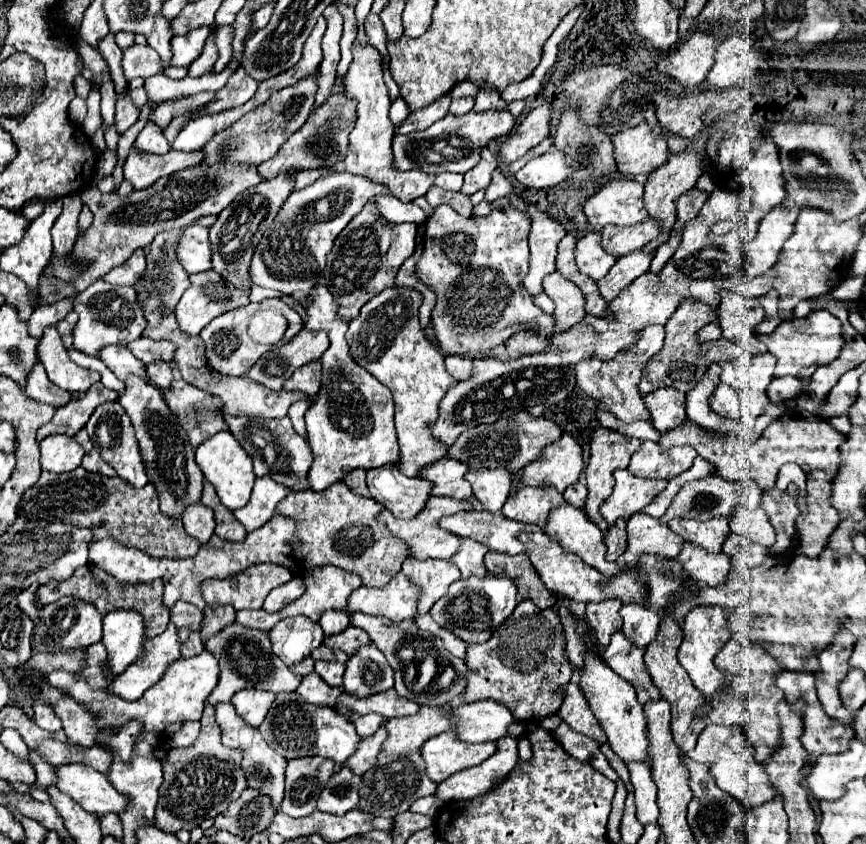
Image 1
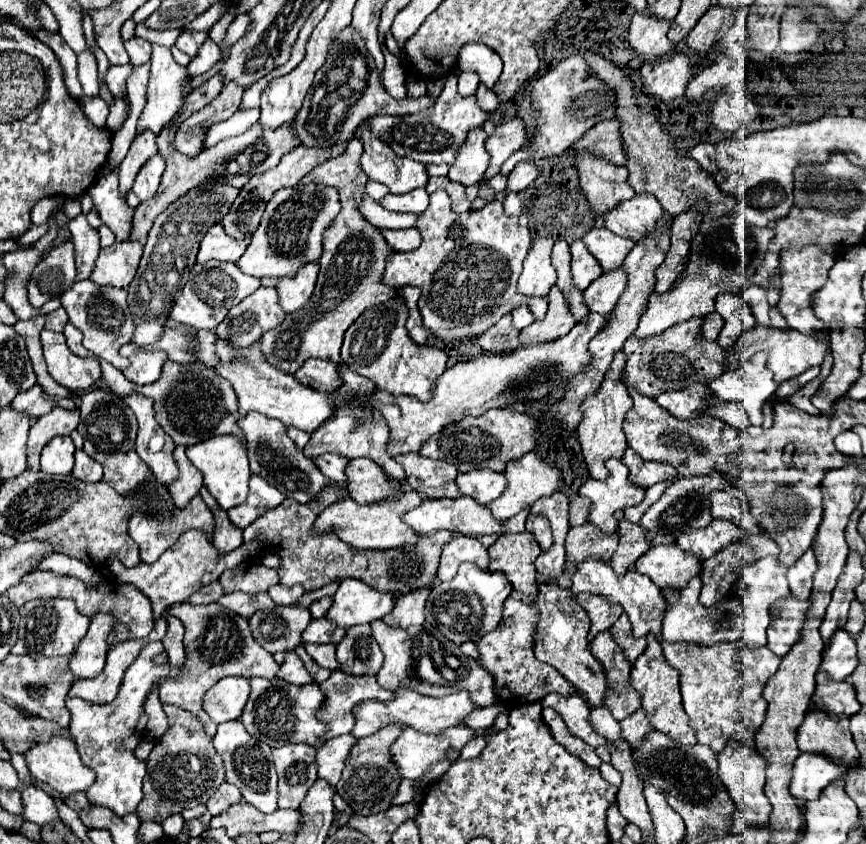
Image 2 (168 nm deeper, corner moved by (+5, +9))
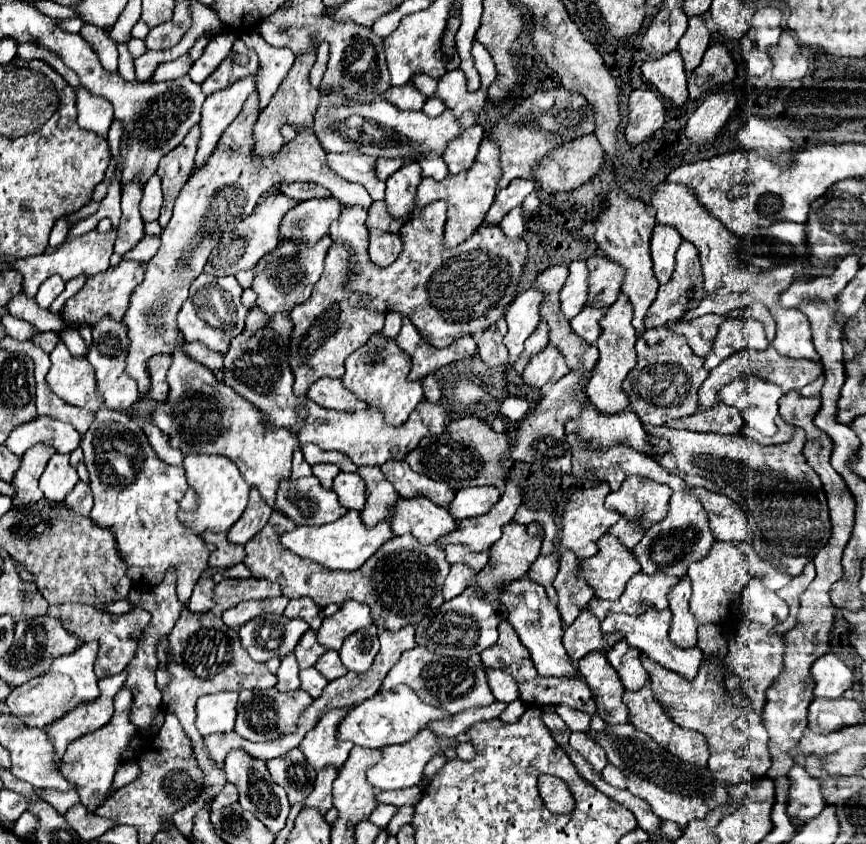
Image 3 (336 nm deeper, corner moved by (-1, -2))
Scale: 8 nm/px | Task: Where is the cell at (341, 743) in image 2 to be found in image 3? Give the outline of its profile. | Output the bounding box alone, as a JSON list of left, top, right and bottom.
[306,768,336,814]

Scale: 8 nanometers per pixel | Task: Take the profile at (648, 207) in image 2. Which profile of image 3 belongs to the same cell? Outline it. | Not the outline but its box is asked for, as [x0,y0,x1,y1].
[652,224,682,284]

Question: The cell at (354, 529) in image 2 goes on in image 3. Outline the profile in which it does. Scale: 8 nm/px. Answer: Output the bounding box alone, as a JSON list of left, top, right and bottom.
[280,510,394,570]

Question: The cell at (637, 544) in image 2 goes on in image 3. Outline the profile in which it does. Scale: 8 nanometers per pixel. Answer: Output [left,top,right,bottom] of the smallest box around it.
[576,534,640,600]

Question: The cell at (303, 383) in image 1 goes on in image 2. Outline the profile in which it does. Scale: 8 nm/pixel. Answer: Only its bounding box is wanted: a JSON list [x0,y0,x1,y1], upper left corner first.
[294,359,340,391]

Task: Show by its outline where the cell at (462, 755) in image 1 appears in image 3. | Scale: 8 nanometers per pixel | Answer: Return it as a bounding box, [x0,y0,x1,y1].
[366,728,452,790]

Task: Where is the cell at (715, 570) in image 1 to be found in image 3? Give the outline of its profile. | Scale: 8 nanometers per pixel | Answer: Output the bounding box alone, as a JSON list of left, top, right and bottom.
[586,572,678,620]

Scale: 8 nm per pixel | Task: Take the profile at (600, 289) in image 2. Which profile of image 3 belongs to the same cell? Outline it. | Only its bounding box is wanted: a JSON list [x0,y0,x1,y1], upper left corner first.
[570,308,606,344]

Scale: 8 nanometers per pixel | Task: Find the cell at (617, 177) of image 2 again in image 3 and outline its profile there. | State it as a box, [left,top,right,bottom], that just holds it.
[594,190,658,336]

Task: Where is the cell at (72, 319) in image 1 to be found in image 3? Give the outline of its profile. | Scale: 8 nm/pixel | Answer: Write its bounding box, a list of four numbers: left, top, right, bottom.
[32,332,58,354]

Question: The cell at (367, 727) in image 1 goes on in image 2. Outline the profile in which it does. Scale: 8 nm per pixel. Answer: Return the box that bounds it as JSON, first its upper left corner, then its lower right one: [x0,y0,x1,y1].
[352,689,476,739]

